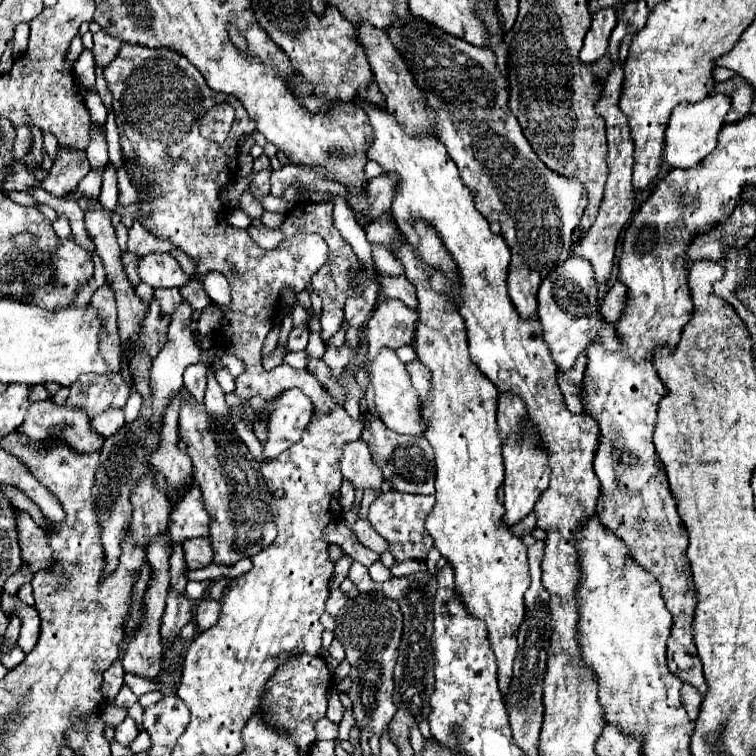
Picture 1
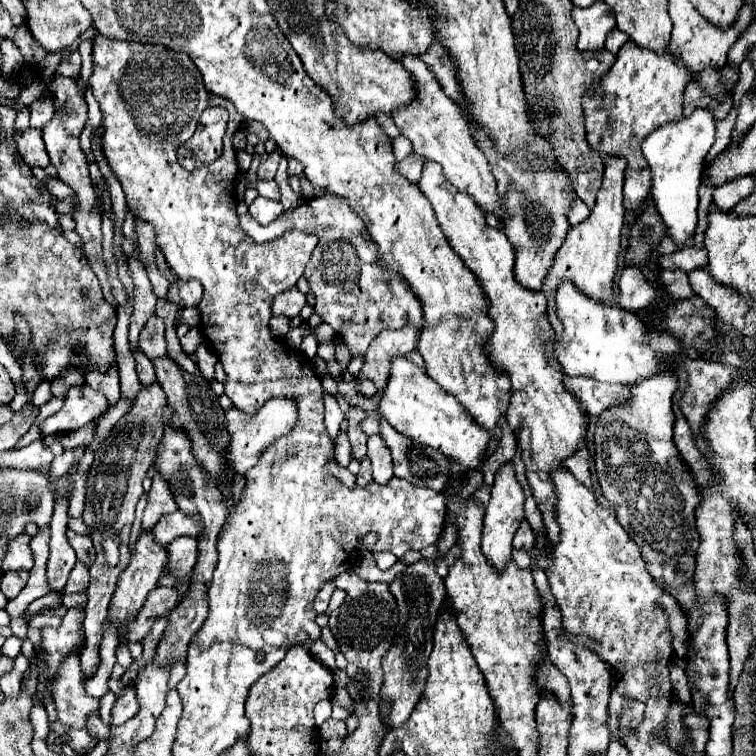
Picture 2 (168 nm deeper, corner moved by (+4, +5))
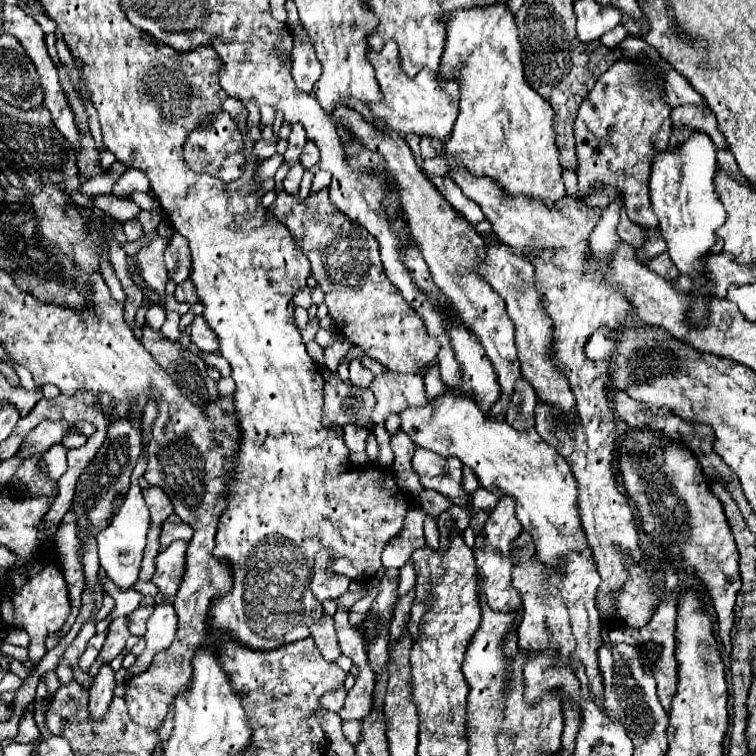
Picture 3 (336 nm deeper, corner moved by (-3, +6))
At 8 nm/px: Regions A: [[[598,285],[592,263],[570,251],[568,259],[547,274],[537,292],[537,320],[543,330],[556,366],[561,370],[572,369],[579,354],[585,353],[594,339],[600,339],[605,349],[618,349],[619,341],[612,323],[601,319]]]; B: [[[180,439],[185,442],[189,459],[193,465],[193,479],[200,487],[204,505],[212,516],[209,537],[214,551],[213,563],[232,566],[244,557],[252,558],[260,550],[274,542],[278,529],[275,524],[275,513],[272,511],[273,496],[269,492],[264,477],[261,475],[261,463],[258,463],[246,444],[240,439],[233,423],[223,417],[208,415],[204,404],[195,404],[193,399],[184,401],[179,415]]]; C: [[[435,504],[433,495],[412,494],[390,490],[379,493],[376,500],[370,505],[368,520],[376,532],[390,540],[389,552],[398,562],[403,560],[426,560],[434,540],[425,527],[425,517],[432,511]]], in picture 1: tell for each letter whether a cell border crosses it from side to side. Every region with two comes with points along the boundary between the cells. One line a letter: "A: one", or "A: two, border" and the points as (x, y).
A: one
B: one
C: one

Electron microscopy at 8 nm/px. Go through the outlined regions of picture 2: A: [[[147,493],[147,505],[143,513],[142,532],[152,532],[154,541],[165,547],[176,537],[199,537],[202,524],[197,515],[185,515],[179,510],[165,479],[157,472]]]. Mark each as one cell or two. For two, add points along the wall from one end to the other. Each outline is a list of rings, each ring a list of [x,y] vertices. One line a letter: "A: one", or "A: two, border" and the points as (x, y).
A: two, border (178, 510), (176, 509), (164, 514), (155, 523), (152, 531)

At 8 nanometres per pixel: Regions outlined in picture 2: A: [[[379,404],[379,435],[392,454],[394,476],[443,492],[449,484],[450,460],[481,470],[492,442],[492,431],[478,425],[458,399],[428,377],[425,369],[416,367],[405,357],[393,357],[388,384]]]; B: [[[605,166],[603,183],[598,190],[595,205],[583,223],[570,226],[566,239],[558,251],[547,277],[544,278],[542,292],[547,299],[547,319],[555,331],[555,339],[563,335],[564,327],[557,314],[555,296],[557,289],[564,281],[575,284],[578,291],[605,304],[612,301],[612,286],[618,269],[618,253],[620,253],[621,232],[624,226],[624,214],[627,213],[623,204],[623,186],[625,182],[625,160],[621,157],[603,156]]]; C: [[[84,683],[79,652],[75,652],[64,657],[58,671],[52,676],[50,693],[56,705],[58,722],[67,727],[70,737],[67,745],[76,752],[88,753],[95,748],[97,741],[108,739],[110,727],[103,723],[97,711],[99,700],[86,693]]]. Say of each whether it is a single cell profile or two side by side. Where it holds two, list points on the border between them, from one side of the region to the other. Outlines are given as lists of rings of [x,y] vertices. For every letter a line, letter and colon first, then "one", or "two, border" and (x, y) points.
A: two, border (381, 418), (413, 442), (418, 445), (429, 446), (449, 460)
B: one
C: two, border (96, 711), (93, 711), (88, 716), (85, 724), (88, 731), (97, 740)

